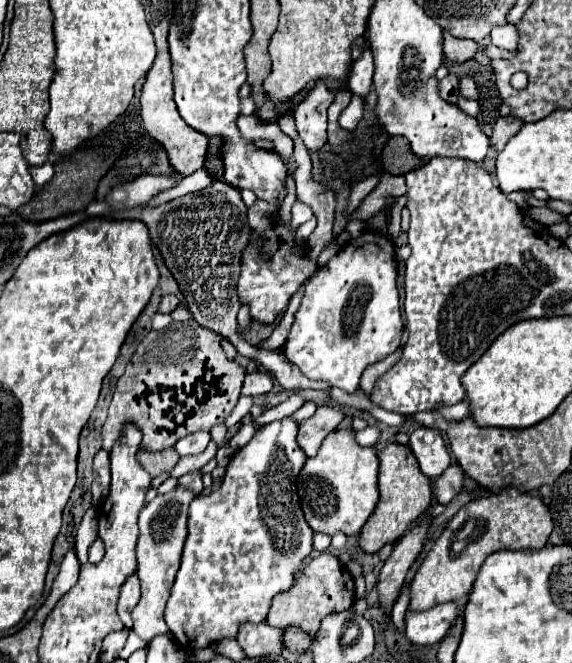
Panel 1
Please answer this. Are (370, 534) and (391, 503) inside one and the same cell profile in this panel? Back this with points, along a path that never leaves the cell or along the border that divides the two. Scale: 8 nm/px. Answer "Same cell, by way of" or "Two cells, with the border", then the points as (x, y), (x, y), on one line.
Same cell, by way of (379, 519)

